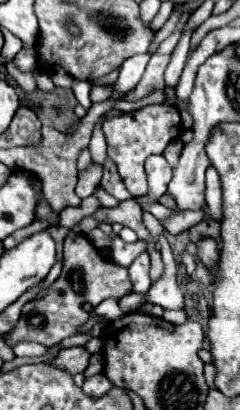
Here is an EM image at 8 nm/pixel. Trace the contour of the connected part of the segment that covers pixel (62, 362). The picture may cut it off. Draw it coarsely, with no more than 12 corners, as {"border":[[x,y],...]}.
{"border":[[67,347],[51,363],[77,375],[87,369],[91,353]]}

